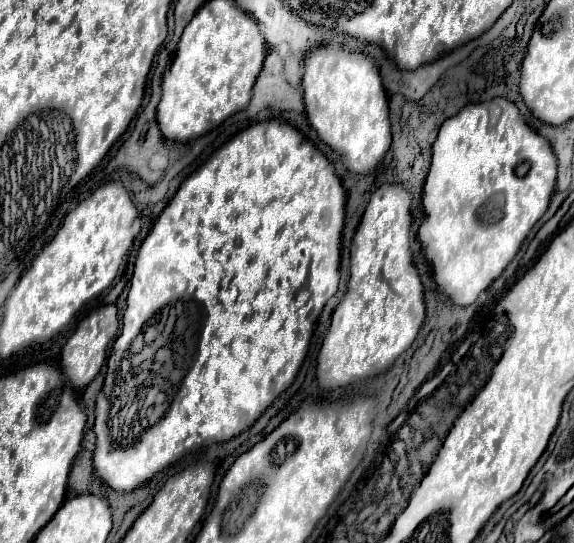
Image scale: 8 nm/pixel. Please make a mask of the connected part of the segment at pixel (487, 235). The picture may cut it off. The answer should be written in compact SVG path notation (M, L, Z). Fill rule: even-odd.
M497 97L477 105L467 105L455 117L449 117L441 125L439 135L433 143L433 161L423 187L425 219L417 231L417 239L423 245L423 253L433 265L437 291L459 307L475 303L475 299L485 289L489 289L491 283L513 261L533 225L547 211L549 199L555 189L555 179L557 157L549 141L535 133L523 121L515 103L507 101L505 97ZM525 161L531 165L531 169L525 177L517 177L515 169L519 163Z

